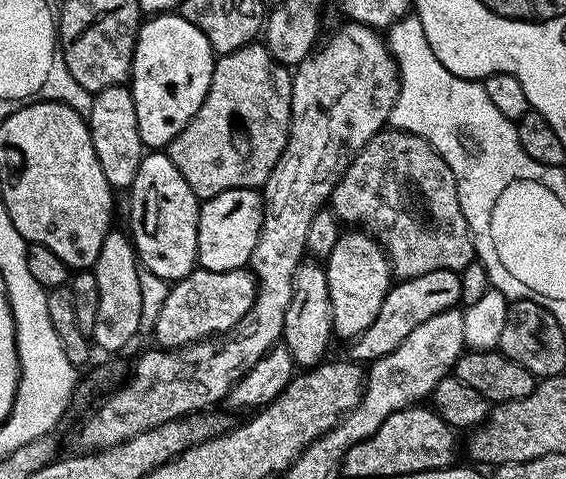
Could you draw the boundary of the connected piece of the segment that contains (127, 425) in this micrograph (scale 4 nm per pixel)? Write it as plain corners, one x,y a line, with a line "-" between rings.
349,20
343,23
327,42
325,39
320,48
315,49
309,58
305,58
292,70
294,83
286,151
282,153
268,176
266,185
260,190
264,203
262,231
248,263
258,284
258,294
254,297
250,311
224,335
215,336
205,342
192,342
181,348
153,348
154,350
144,351
135,360
130,379
128,374
121,385
107,393
111,394
99,404
98,410
92,411
83,420
82,427
78,430
79,451
107,450
109,446
120,444
168,420
185,418
188,414
206,412
217,407
214,405
225,399
226,393
258,363
260,356
279,345
284,328
284,312
288,312
288,300
292,300
296,268
304,261
307,253
308,224
312,224
312,216
316,216
316,212
323,209
324,203
329,199
332,180
337,179
340,171
350,165
351,157
359,154
364,144
368,144
372,136
389,123
402,83
398,79
398,65
390,54
387,39
383,35
381,38
378,35
381,33
375,27

